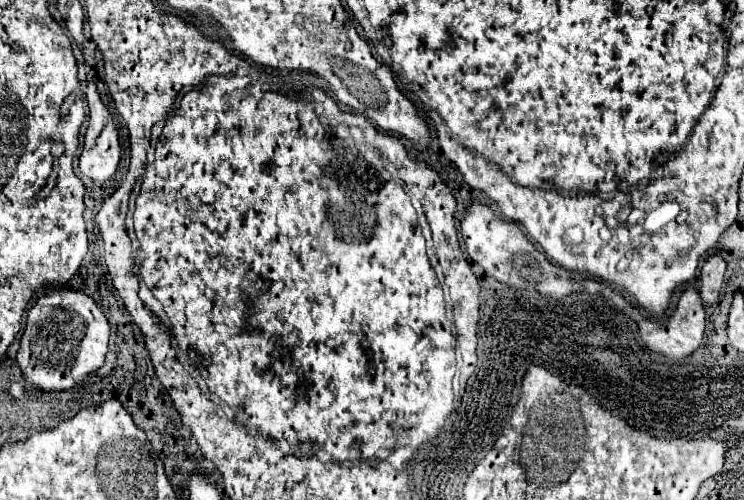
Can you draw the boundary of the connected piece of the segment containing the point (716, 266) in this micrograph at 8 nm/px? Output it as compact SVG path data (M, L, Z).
M713 255L709 257L705 263L703 263L703 269L701 269L701 287L699 287L699 295L705 303L713 305L717 303L719 295L721 295L721 287L723 287L723 273L725 273L725 261L719 257L719 255Z

